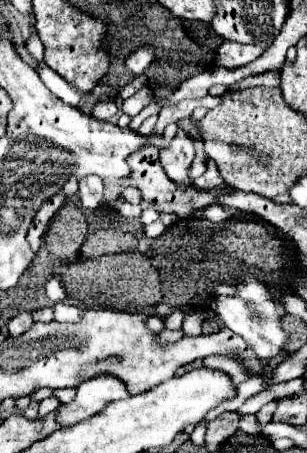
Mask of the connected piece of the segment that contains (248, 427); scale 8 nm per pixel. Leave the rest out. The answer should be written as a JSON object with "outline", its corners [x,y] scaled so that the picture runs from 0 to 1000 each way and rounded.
{"outline":[[[824,914],[788,918],[779,932],[779,947],[814,960],[840,960],[853,954],[853,938],[834,932],[834,918]]]}

